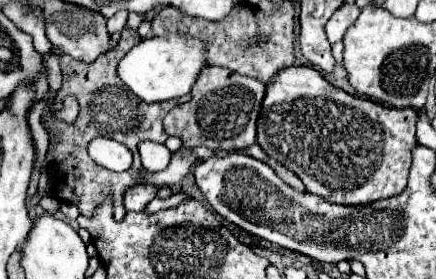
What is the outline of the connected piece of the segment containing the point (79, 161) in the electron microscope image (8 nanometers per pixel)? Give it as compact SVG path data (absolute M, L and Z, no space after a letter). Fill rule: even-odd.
M124 29L122 37L118 41L118 47L114 51L110 51L108 55L98 57L98 61L82 63L82 61L72 59L70 55L62 55L62 59L60 59L62 89L58 91L58 99L54 103L56 107L52 107L52 111L62 109L62 101L66 95L74 95L78 99L80 113L72 125L58 121L58 119L48 119L48 123L44 125L50 133L60 137L60 141L52 143L52 147L50 147L52 189L58 193L60 201L78 205L80 213L86 217L92 217L92 211L98 207L98 203L106 194L112 197L114 221L120 221L126 215L124 205L122 205L122 195L124 195L126 187L132 187L138 183L138 173L142 169L136 145L140 139L164 143L168 139L168 135L162 129L162 119L174 105L180 103L178 99L164 101L164 103L138 103L138 99L134 99L134 95L130 95L130 91L126 91L126 87L122 87L122 83L118 83L118 77L114 75L118 59L122 59L122 55L138 43L140 43L140 37L136 37L134 31ZM94 137L108 137L108 139L114 139L114 141L126 145L134 155L132 167L128 171L116 173L116 171L108 171L106 167L100 167L98 163L94 163L86 151L86 145Z

